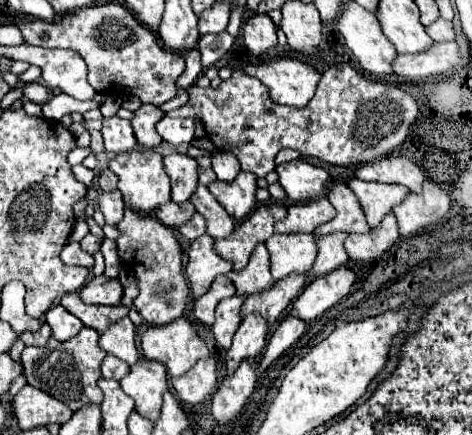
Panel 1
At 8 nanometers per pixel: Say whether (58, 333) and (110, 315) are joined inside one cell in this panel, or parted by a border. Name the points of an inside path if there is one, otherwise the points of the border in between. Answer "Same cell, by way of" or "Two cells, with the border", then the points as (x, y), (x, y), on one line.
Two cells, with the border (59, 303), (69, 313), (78, 317), (84, 326)

